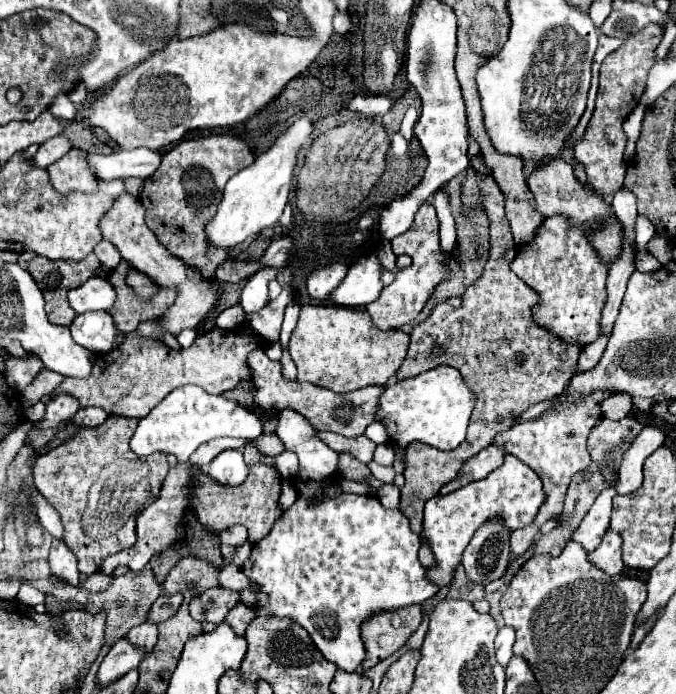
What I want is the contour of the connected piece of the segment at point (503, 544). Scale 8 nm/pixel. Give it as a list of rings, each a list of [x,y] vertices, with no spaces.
[[[493,517],[477,529],[463,551],[463,565],[473,583],[487,585],[503,577],[509,565],[509,535],[511,529],[501,525],[501,517]]]

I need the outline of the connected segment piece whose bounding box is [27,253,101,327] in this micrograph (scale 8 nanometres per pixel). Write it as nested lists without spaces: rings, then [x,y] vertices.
[[[91,253],[89,257],[81,259],[81,261],[49,261],[45,257],[35,257],[27,263],[27,269],[29,273],[33,275],[33,279],[37,281],[39,289],[43,291],[43,297],[45,297],[45,311],[49,315],[49,321],[53,325],[71,325],[71,321],[75,319],[75,311],[71,309],[69,301],[67,301],[67,291],[69,289],[75,289],[79,285],[83,285],[87,279],[91,279],[95,275],[95,271],[101,267],[99,259],[95,253]]]

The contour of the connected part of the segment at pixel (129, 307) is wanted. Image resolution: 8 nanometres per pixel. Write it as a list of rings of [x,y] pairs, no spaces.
[[[121,261],[121,265],[113,271],[113,275],[109,275],[109,281],[115,287],[117,293],[117,301],[115,307],[109,311],[115,319],[115,327],[121,333],[129,333],[135,331],[139,323],[149,321],[149,319],[157,319],[161,317],[175,301],[177,293],[173,289],[165,289],[159,287],[157,295],[153,295],[151,301],[143,301],[135,295],[135,291],[125,283],[125,269],[127,269],[127,261]]]

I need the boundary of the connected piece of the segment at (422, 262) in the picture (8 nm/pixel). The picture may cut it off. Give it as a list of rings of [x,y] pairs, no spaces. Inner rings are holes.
[[[423,203],[421,209],[415,213],[415,221],[413,221],[411,229],[405,231],[403,235],[395,237],[391,241],[391,245],[393,245],[395,255],[409,255],[413,259],[413,265],[403,269],[401,273],[395,273],[393,283],[383,287],[379,297],[373,303],[369,303],[369,315],[371,315],[373,323],[385,331],[401,329],[403,325],[411,323],[425,307],[435,285],[449,275],[449,267],[445,265],[449,255],[445,255],[439,249],[439,225],[437,225],[437,213],[435,213],[433,205]]]

